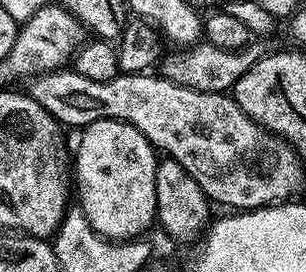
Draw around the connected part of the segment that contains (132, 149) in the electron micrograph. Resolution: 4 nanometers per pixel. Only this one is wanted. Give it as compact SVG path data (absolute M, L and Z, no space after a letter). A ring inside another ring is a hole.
M95 120L93 123L84 126L80 133L82 133L82 135L77 147L77 157L75 161L73 159L73 169L74 172L75 169L77 171L77 183L75 182L77 197L79 193L79 197L81 199L81 202L79 202L80 209L83 210L83 213L89 219L90 225L108 240L128 240L142 236L144 234L142 232L151 223L153 225L156 220L156 167L159 162L159 157L155 147L151 145L147 139L145 139L145 137L141 134L141 131L137 131L132 124L127 124L121 120Z

